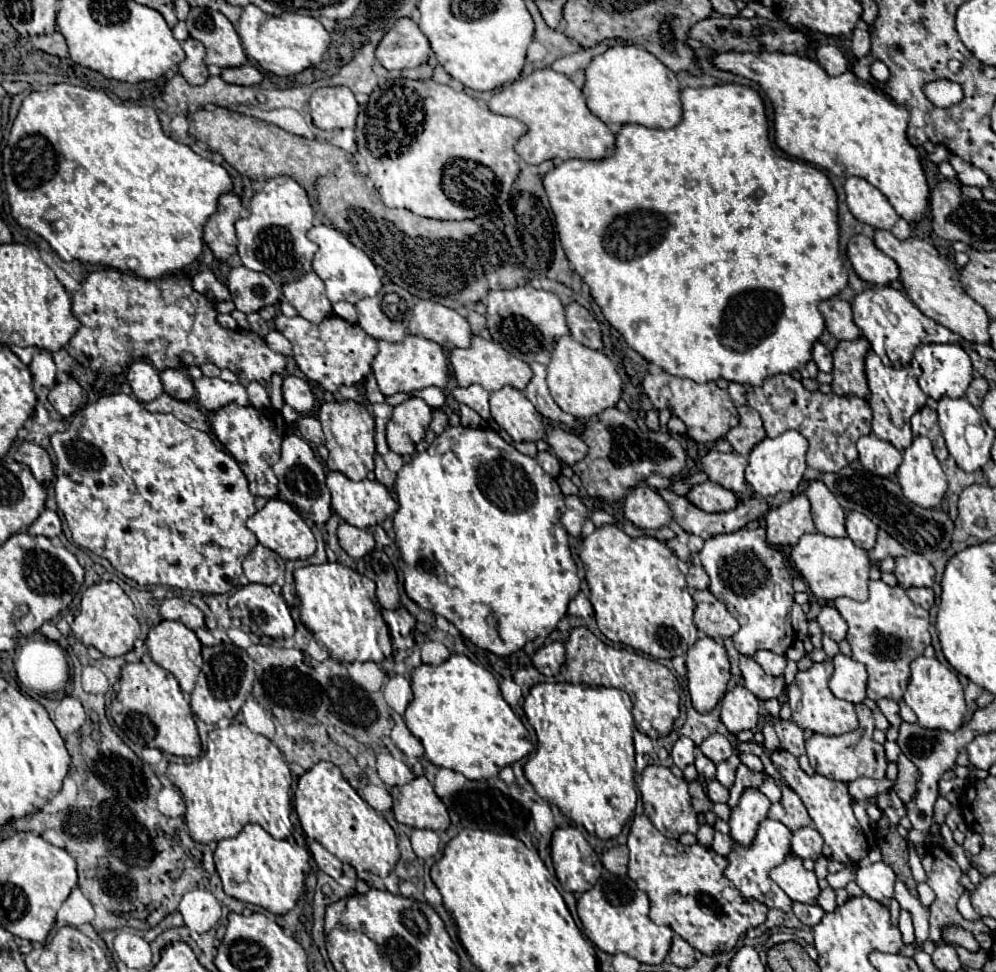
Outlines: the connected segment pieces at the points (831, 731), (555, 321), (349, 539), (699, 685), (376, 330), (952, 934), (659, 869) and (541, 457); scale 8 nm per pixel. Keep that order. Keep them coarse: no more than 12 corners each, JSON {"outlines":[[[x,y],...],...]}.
{"outlines":[[[830,660],[796,674],[792,722],[838,736],[858,728],[854,704],[828,688]],[[528,284],[490,290],[494,342],[546,366],[568,334],[564,306]],[[342,522],[338,542],[354,560],[374,548],[368,530]],[[696,640],[686,652],[698,712],[726,692],[730,662],[722,644]],[[382,296],[356,304],[358,326],[376,340],[402,342],[406,324],[390,320]],[[950,924],[942,940],[968,952],[980,950],[978,940],[962,926]],[[632,820],[628,876],[650,918],[706,956],[768,908],[712,848]],[[550,451],[538,452],[537,461],[553,478],[561,463]]]}

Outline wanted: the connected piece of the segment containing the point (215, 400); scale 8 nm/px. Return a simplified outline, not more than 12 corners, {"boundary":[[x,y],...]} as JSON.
{"boundary":[[190,378],[202,408],[248,404],[242,384]]}

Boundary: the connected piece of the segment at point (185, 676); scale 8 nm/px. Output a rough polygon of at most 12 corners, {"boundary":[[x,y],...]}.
{"boundary":[[182,622],[150,628],[146,648],[188,696],[204,664]]}

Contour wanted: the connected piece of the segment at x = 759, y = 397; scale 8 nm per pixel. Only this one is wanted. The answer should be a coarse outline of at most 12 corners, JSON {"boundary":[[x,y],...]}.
{"boundary":[[790,374],[746,386],[768,438],[798,430],[808,468],[858,458],[872,412],[858,396],[806,390]]}

